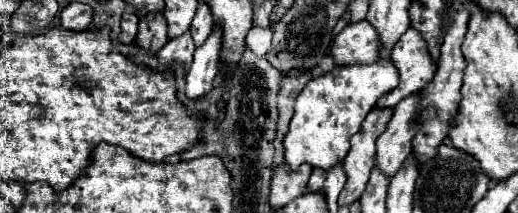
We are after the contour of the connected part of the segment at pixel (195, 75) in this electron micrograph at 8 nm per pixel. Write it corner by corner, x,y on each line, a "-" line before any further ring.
214,26
214,32
208,36
208,40
194,52
194,62
186,76
186,96
190,100
204,98
214,88
214,78
220,68
220,48
220,30

